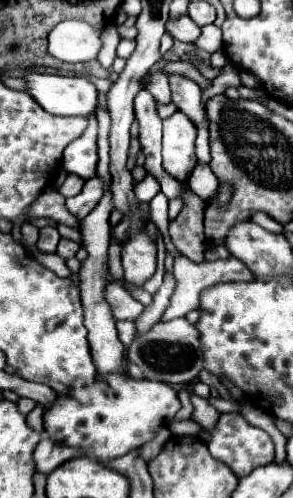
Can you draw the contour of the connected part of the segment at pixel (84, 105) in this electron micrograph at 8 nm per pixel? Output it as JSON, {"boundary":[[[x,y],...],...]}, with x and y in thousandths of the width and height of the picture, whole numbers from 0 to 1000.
{"boundary":[[[85,147],[78,163],[85,187],[174,231],[304,231],[331,215],[331,179],[297,155]]]}

